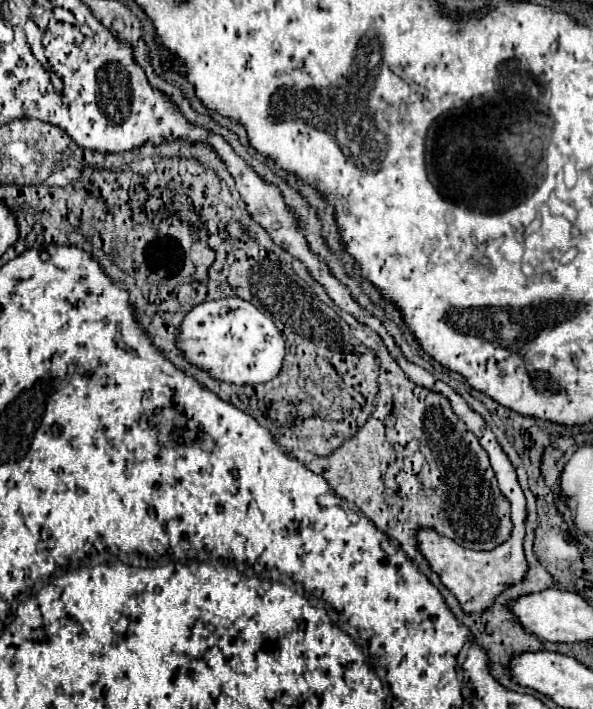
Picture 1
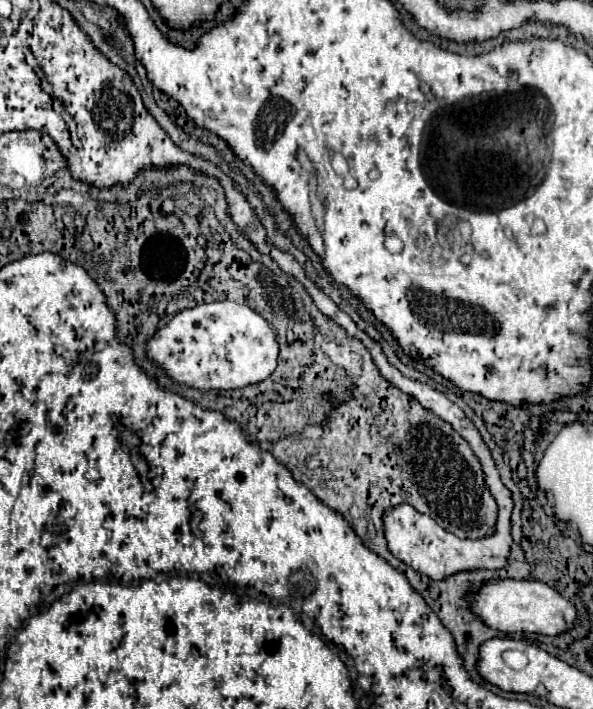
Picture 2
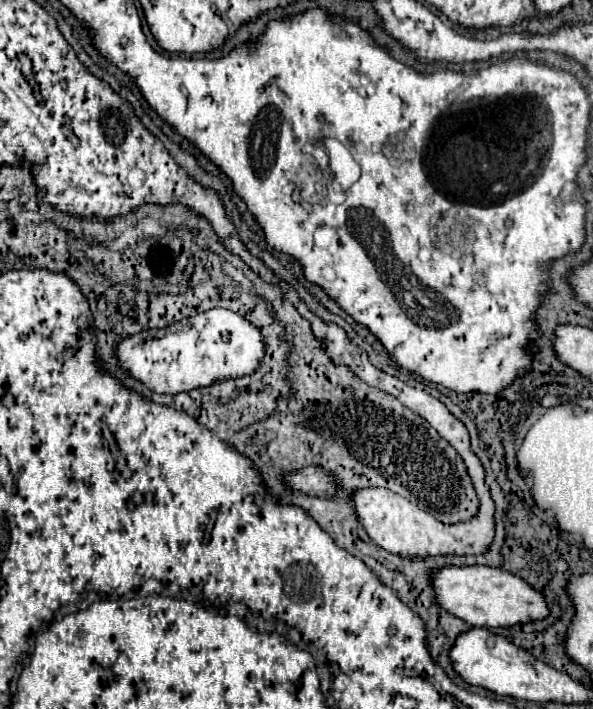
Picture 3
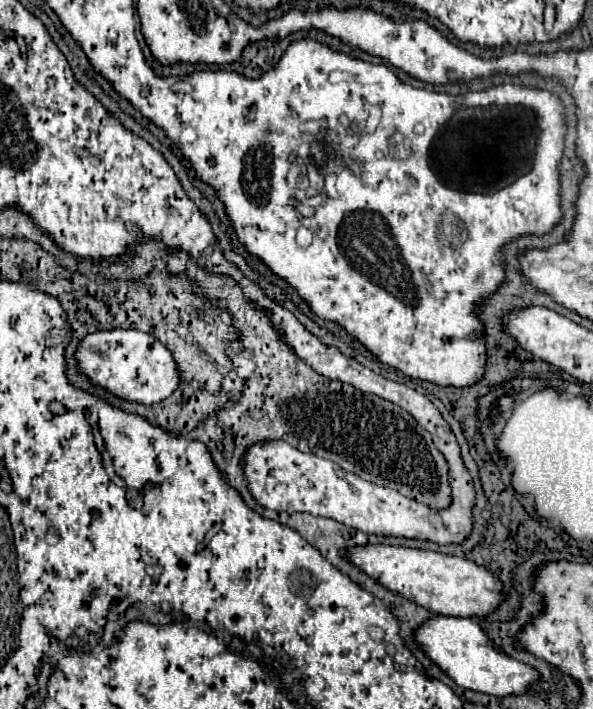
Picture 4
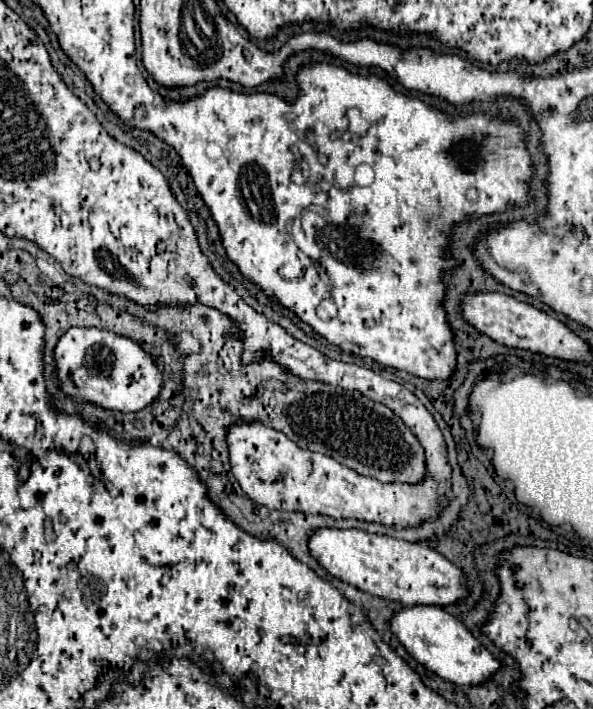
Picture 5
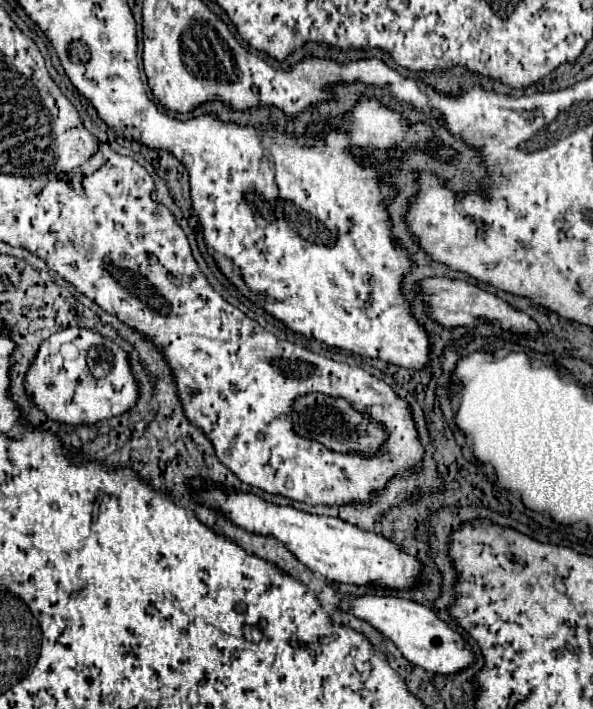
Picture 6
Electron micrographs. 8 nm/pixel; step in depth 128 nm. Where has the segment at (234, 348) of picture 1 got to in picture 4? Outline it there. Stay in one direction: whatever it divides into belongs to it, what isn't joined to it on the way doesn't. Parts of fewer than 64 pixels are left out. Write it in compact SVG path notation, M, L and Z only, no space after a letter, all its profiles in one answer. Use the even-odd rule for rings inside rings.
M100 330L86 334L74 352L80 374L84 374L92 384L112 392L118 398L138 404L156 404L168 398L180 384L176 362L168 348L154 336L138 330Z

